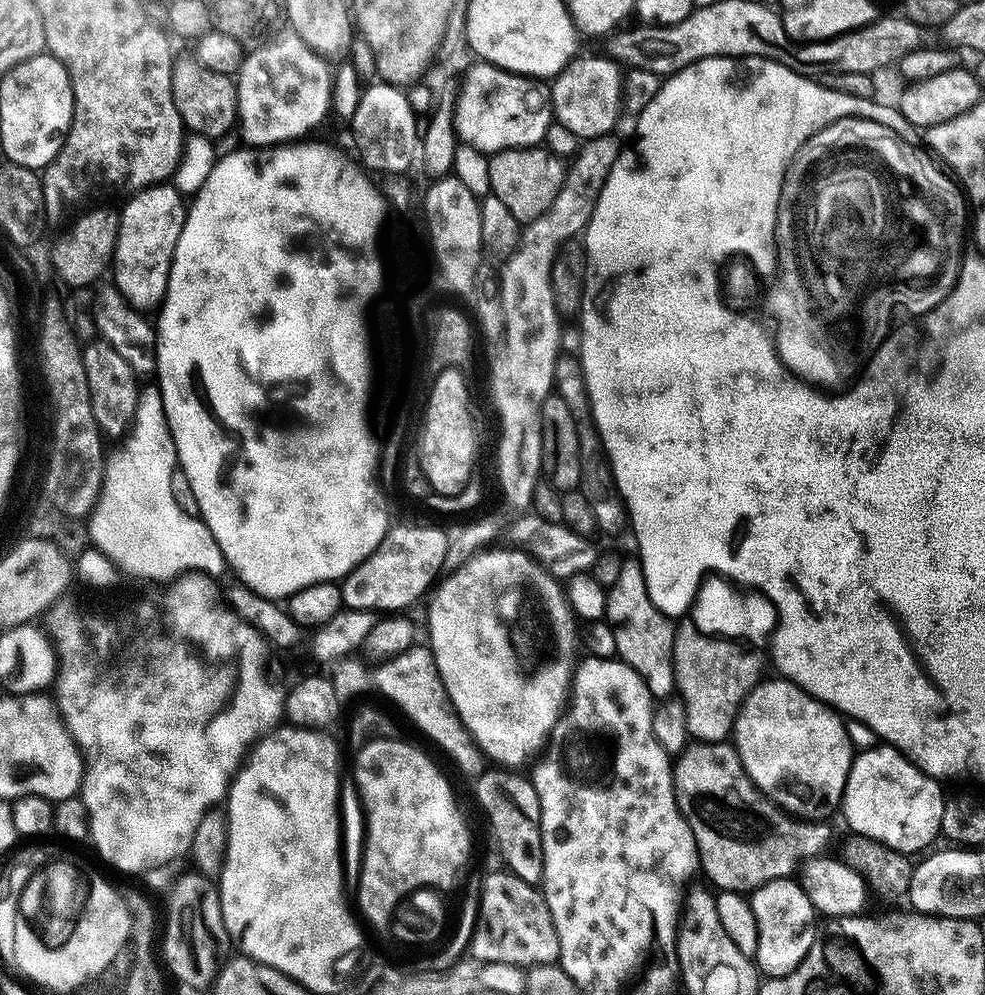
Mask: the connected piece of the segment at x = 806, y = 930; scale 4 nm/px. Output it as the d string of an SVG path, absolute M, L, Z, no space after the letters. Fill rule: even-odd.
M792 878L771 880L750 896L754 922L758 922L758 950L754 963L765 977L785 976L793 972L806 958L816 940L818 913L804 892L803 884Z

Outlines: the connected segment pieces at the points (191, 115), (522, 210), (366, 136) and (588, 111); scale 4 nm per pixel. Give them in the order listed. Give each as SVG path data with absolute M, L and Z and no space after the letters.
M180 55L173 61L171 72L172 97L176 109L185 120L185 127L194 134L217 140L229 133L237 123L237 88L235 81L224 74L193 62Z
M543 146L530 148L505 148L502 152L493 152L488 157L490 162L490 193L498 198L498 202L506 205L506 210L514 214L514 218L521 222L536 220L547 208L552 207L554 198L564 181L566 164L561 157L549 152Z
M375 82L361 91L358 106L349 117L354 142L358 148L357 157L361 165L370 172L407 173L420 157L422 140L417 134L417 115L409 104L407 93L397 85Z
M577 55L550 84L555 123L566 126L581 141L609 135L622 113L622 87L625 77L621 65L607 55Z

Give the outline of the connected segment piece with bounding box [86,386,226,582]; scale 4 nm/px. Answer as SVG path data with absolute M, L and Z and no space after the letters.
M141 387L136 417L117 444L120 445L113 452L111 449L107 453L100 496L86 520L86 532L94 547L111 564L115 564L123 575L125 572L128 576L141 576L144 580L160 580L159 582L174 580L185 572L202 572L205 576L220 578L226 572L226 565L214 534L210 534L199 516L186 514L186 510L182 510L182 506L174 502L174 493L170 490L170 478L178 461L159 387Z

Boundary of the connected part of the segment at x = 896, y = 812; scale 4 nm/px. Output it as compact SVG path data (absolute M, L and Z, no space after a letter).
M891 746L866 748L853 759L850 774L846 778L842 801L844 820L852 827L851 831L857 836L874 838L874 842L882 842L905 854L920 851L923 853L925 850L931 849L933 847L931 844L935 842L936 836L941 835L940 828L946 794L940 788L943 788L941 781L936 780L933 776L928 776L918 765L909 762L897 748Z

